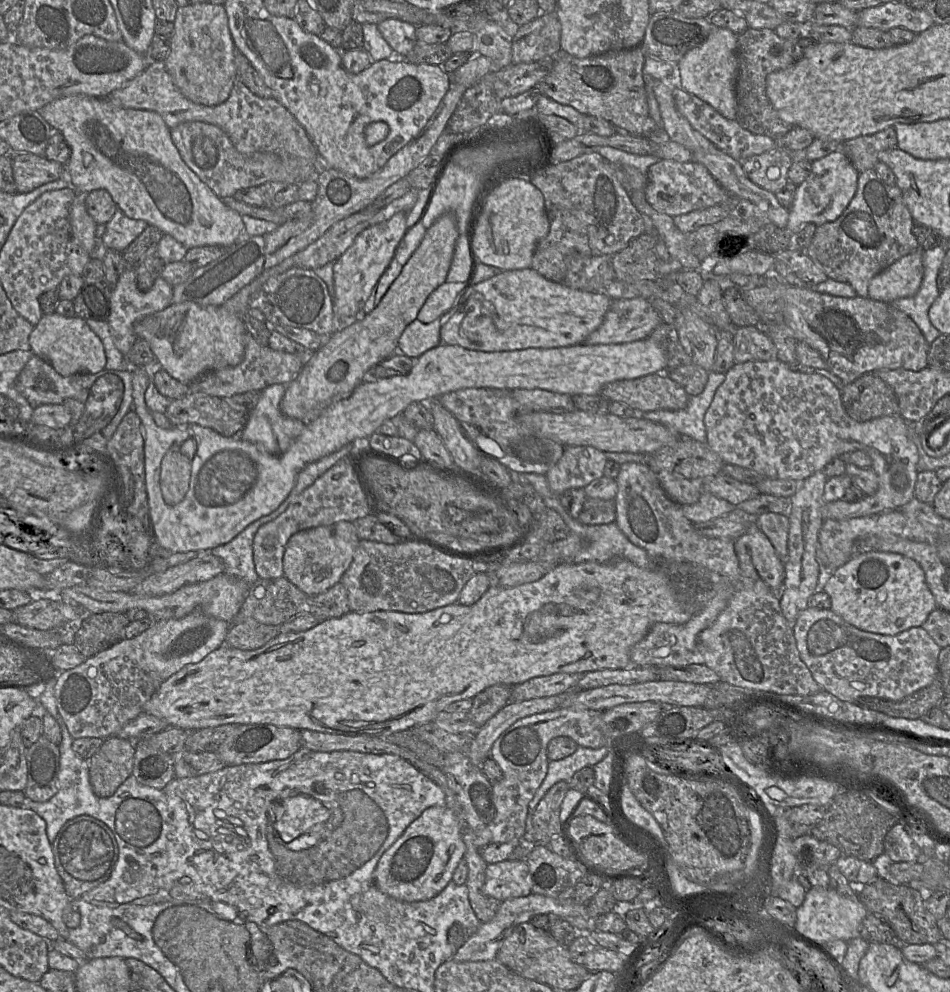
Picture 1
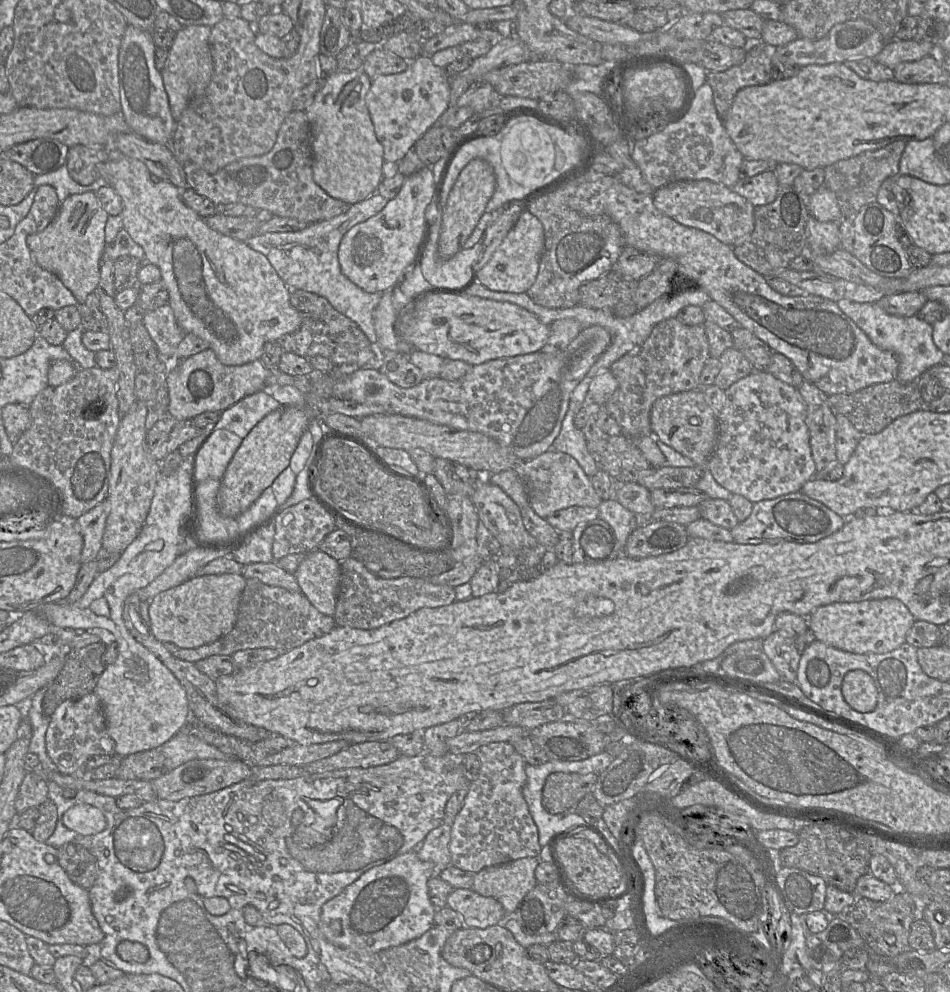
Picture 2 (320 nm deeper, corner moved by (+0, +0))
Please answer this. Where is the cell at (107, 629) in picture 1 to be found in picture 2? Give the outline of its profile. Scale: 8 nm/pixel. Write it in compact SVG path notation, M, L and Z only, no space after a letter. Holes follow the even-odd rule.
M92 643L80 649L71 649L56 679L48 686L42 701L42 710L50 718L64 701L79 700L94 692L106 669L103 656L108 646Z

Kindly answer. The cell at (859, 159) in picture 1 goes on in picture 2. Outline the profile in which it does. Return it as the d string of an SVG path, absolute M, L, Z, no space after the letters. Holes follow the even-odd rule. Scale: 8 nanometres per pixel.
M903 140L894 141L878 150L867 151L825 167L825 186L835 194L843 217L853 216L866 204L877 201L883 181L899 174L899 163L905 146Z

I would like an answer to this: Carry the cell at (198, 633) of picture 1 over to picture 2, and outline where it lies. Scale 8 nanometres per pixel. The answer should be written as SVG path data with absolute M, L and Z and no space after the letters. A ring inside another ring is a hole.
M94 692L85 695L79 700L64 701L57 707L50 717L46 731L46 749L57 771L64 775L80 773L87 760L94 755L116 755L115 742L108 734L103 708Z

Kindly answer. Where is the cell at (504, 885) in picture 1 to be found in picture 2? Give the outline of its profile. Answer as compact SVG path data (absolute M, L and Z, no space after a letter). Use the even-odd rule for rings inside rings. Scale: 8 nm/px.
M454 889L448 896L447 906L462 915L464 927L487 928L507 918L497 899L482 896L473 889Z

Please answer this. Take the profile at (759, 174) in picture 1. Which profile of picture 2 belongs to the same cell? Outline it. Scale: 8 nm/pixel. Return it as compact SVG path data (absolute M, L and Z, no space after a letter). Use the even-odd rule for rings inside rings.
M769 169L750 178L740 177L732 188L757 207L772 203L778 195L780 184L775 170Z

